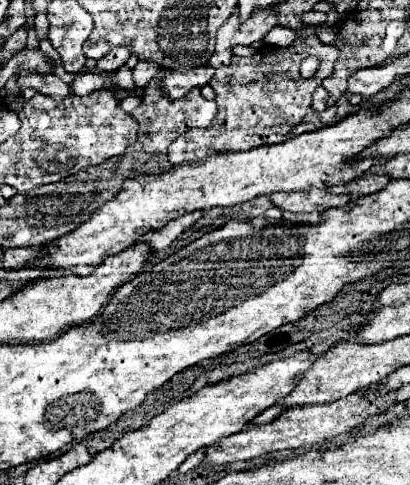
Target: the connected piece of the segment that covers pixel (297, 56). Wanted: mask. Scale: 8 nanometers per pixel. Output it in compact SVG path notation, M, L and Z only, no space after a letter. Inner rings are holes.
M310 35L296 39L290 47L270 47L266 53L252 57L232 57L230 67L216 69L216 75L210 83L218 103L218 115L212 127L186 131L180 135L168 147L170 163L190 163L196 159L206 159L214 153L248 151L260 145L284 141L310 109L314 89L320 87L326 77L330 77L338 53L340 51L334 45L324 45L314 35ZM310 55L320 59L320 69L314 77L304 79L300 75L300 63Z

